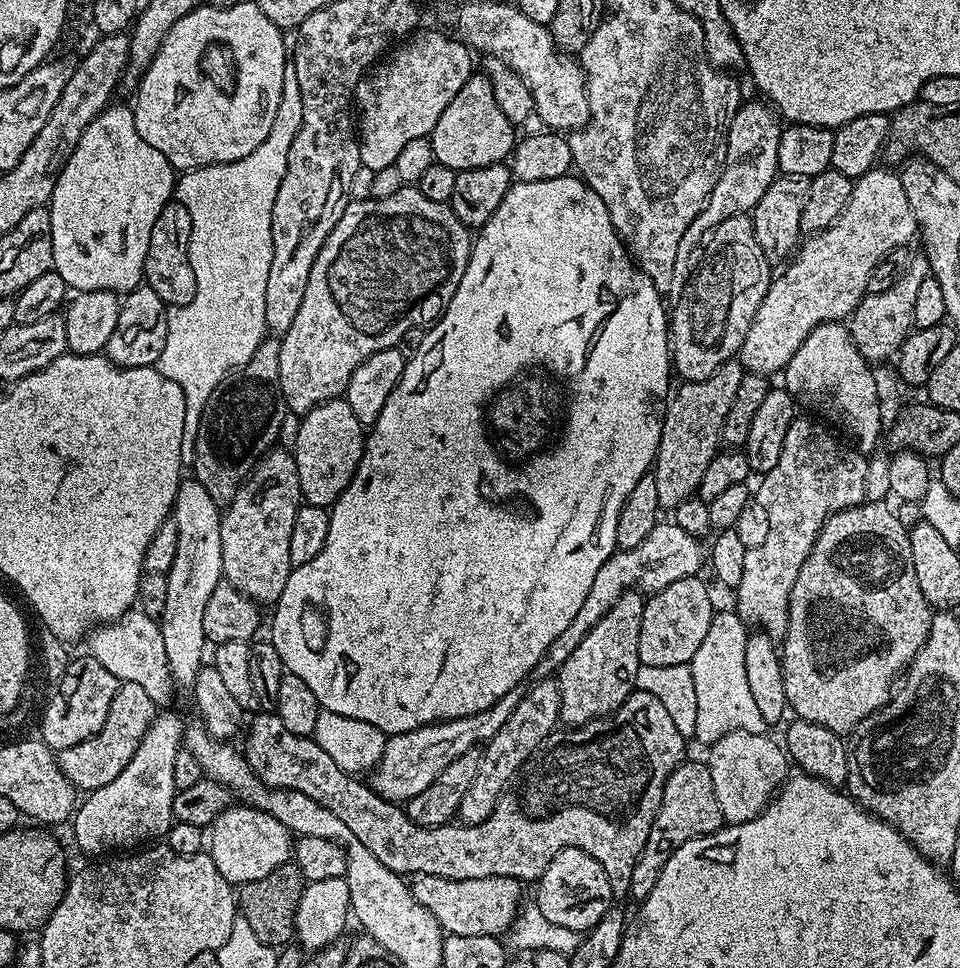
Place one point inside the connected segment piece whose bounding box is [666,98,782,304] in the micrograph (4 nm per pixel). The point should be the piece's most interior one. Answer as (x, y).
(750, 166)

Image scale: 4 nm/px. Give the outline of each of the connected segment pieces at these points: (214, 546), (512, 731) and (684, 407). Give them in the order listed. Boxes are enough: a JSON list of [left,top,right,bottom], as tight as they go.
[[158,478,222,685],[459,678,560,824],[650,358,745,510]]

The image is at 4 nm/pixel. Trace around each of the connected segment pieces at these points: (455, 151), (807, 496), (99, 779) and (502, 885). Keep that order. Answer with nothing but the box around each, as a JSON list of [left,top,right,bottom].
[[430,74,518,172],[734,418,868,638],[58,683,158,794],[411,875,523,937]]

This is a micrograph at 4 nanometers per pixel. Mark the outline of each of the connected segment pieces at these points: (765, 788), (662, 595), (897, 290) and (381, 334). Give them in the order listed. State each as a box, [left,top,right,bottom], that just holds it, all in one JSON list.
[[706,732,790,825],[638,575,714,666],[846,254,930,366],[279,186,474,418]]

